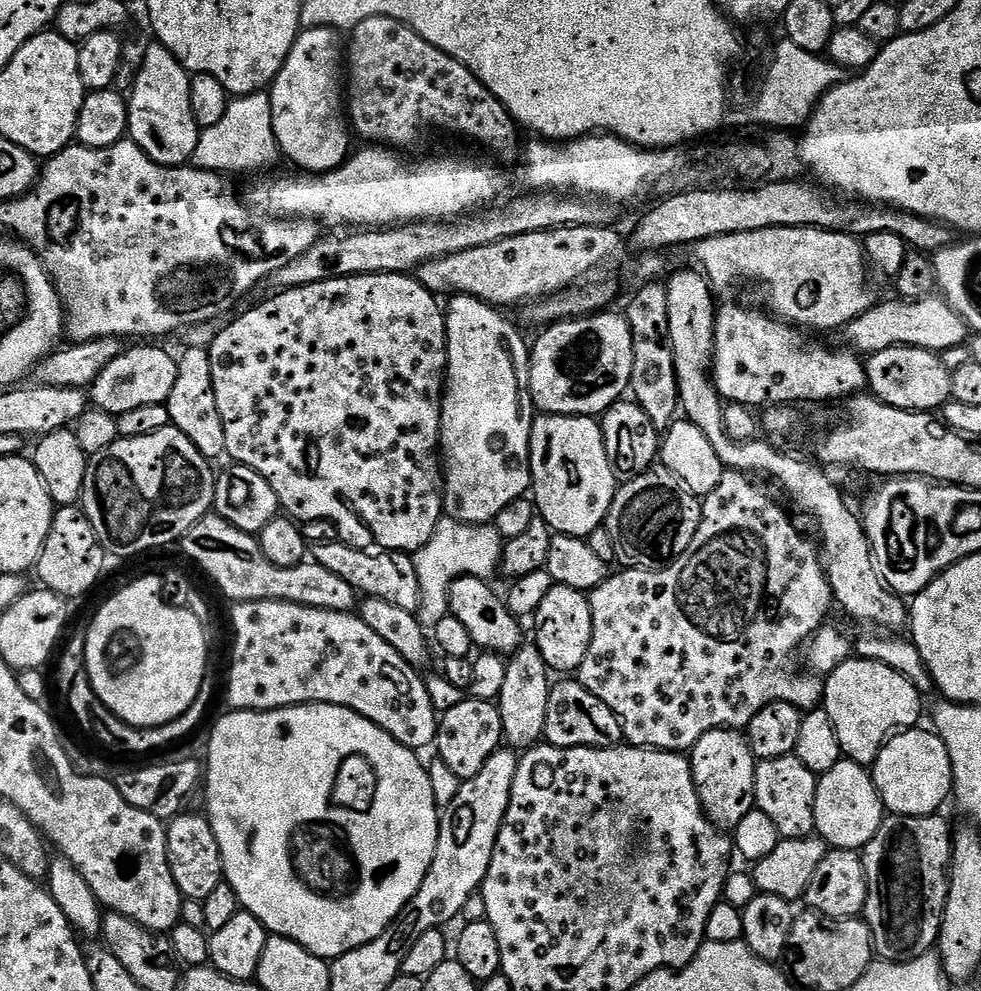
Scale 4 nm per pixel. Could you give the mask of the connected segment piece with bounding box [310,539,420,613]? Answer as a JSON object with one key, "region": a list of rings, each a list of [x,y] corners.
{"region":[[[335,539],[328,543],[313,543],[310,548],[310,556],[315,563],[326,566],[326,570],[338,574],[338,578],[350,582],[350,586],[354,586],[357,593],[363,594],[365,597],[381,599],[391,606],[402,607],[413,613],[419,609],[418,570],[414,570],[414,562],[407,552],[389,552],[387,550],[375,552],[352,548],[339,539]]]}

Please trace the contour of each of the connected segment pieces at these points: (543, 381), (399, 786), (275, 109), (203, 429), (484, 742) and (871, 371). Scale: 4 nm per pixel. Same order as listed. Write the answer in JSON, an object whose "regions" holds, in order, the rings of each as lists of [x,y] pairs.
{"regions":[[[[612,310],[549,324],[530,348],[528,381],[532,403],[549,416],[599,417],[629,391],[634,366],[631,326]]],[[[296,704],[293,708],[275,708],[272,712],[245,712],[243,710],[228,710],[228,713],[217,722],[212,728],[212,737],[208,740],[208,764],[206,760],[206,788],[208,784],[208,809],[206,815],[212,823],[214,830],[214,838],[218,838],[218,846],[222,850],[222,862],[224,863],[224,879],[234,890],[234,894],[238,894],[241,909],[250,914],[254,914],[254,918],[258,918],[258,922],[262,922],[264,929],[274,936],[281,936],[287,940],[298,942],[298,946],[302,946],[306,950],[310,950],[310,954],[321,956],[322,959],[329,962],[336,960],[339,956],[345,956],[350,950],[354,950],[358,946],[366,946],[366,942],[370,942],[374,938],[378,938],[384,931],[394,922],[394,918],[398,918],[398,914],[406,906],[406,902],[410,902],[410,898],[414,898],[414,894],[418,890],[418,886],[422,886],[422,878],[426,878],[426,874],[430,870],[430,862],[434,858],[434,850],[436,843],[440,837],[440,817],[441,813],[436,812],[436,804],[438,798],[434,794],[434,790],[430,786],[430,778],[428,777],[427,767],[422,763],[413,749],[402,746],[390,734],[386,734],[374,722],[370,722],[366,718],[362,718],[356,712],[350,711],[342,706],[334,706],[333,704]]],[[[334,28],[303,29],[296,37],[282,70],[270,85],[274,138],[280,147],[281,157],[297,164],[304,174],[333,172],[343,166],[353,151],[354,136],[346,115],[346,40],[340,36],[343,35]]],[[[206,348],[183,349],[184,357],[179,357],[176,369],[178,378],[174,382],[174,390],[170,390],[168,409],[172,419],[171,427],[182,430],[194,446],[209,462],[216,462],[219,456],[226,453],[226,430],[222,430],[222,418],[218,414],[218,401],[214,399],[214,378],[210,370],[210,358]]],[[[460,700],[453,708],[443,709],[436,726],[435,755],[450,766],[457,781],[474,778],[488,759],[500,751],[504,740],[502,714],[495,703],[488,700]]],[[[887,348],[867,357],[868,388],[871,395],[902,410],[935,413],[952,399],[952,373],[935,352],[924,348]]]]}

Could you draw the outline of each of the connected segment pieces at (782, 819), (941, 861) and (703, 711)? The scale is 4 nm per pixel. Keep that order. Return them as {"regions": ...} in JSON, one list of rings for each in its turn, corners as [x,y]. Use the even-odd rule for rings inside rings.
{"regions":[[[[797,756],[761,760],[756,765],[756,808],[778,826],[785,840],[805,840],[816,832],[815,802],[817,773],[812,772]]],[[[940,814],[935,816],[885,815],[878,834],[874,834],[874,838],[871,842],[862,849],[862,859],[864,869],[866,870],[866,882],[868,883],[868,897],[864,903],[862,919],[872,932],[872,946],[875,955],[879,957],[881,961],[891,962],[893,964],[906,964],[908,961],[918,958],[919,956],[929,955],[929,953],[937,947],[940,938],[942,918],[944,917],[946,902],[948,901],[948,877],[952,875],[952,838],[954,835],[953,829],[948,829],[948,824],[942,817],[943,815]]],[[[727,469],[724,472],[718,486],[711,494],[703,499],[701,503],[703,516],[700,519],[698,532],[695,534],[694,540],[690,546],[686,548],[678,559],[673,560],[672,563],[661,569],[626,568],[613,571],[597,588],[593,588],[591,592],[587,593],[587,598],[590,602],[590,610],[592,611],[592,637],[590,638],[590,650],[586,650],[586,658],[582,658],[582,666],[578,670],[578,679],[583,688],[590,690],[590,694],[594,694],[594,698],[602,698],[602,702],[606,702],[606,706],[610,706],[610,710],[614,710],[614,714],[619,718],[620,725],[624,731],[624,740],[627,741],[631,747],[657,748],[663,752],[687,753],[698,742],[698,738],[702,738],[702,734],[706,734],[710,730],[718,730],[719,728],[735,728],[737,730],[747,729],[750,718],[754,718],[754,714],[758,714],[758,710],[762,710],[762,706],[766,706],[770,702],[778,702],[779,700],[782,702],[790,702],[795,708],[801,710],[816,710],[821,707],[824,699],[824,680],[808,670],[803,670],[804,672],[792,672],[792,655],[795,654],[796,648],[803,649],[806,642],[812,639],[814,633],[824,627],[826,621],[829,619],[828,611],[834,608],[832,587],[828,581],[827,574],[824,573],[822,552],[815,539],[813,539],[814,541],[807,540],[807,538],[796,529],[795,522],[784,513],[783,506],[780,505],[774,497],[768,496],[766,489],[759,488],[758,485],[752,484],[751,480],[753,479],[748,477],[745,473],[732,469]]]]}

